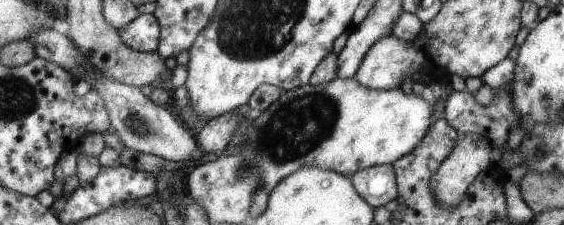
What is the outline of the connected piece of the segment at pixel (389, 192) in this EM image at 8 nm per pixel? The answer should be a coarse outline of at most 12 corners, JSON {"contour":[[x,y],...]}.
{"contour":[[392,164],[370,166],[350,177],[372,207],[397,199]]}

